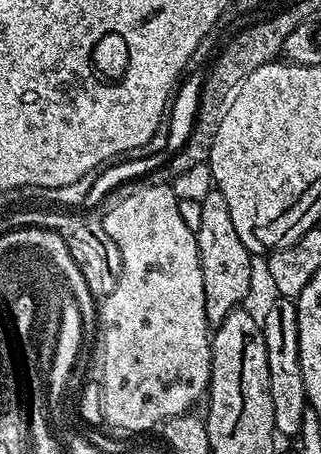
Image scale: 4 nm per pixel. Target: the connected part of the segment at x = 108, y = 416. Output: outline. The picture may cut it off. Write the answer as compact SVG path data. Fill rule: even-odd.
M139 185L136 191L131 191L120 203L115 203L107 211L107 216L102 216L101 222L105 233L113 237L113 245L121 253L121 277L117 281L117 289L109 293L98 304L98 338L103 339L103 360L99 363L99 379L103 384L99 387L99 403L103 406L102 422L123 431L151 431L163 424L166 419L172 419L178 415L186 415L199 398L202 400L208 394L211 381L211 335L205 313L205 285L203 284L203 270L199 260L199 240L196 232L185 225L181 218L179 198L170 185Z

